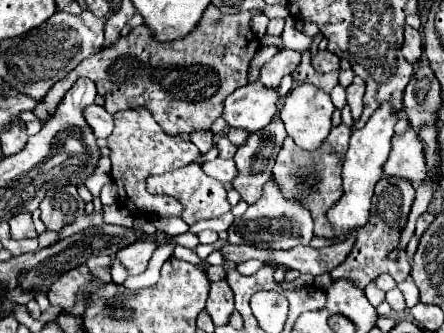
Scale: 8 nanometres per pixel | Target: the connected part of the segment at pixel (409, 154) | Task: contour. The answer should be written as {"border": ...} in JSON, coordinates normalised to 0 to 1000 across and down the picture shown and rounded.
{"border":[[[919,384],[910,402],[887,402],[883,450],[860,498],[865,529],[892,529],[941,559],[964,529],[964,498],[955,474],[955,432],[946,426],[941,390]]]}

